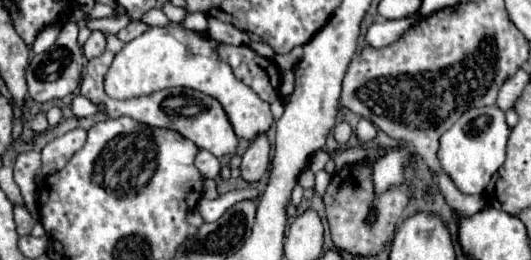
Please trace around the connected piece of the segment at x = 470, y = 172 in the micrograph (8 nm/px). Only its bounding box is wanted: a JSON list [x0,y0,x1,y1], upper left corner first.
[438,106,510,194]

